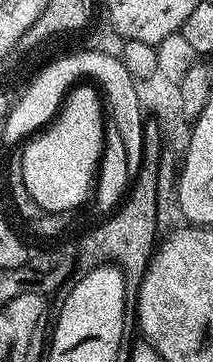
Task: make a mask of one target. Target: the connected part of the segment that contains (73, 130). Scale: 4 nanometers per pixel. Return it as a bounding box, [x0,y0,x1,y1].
[21,85,105,212]

